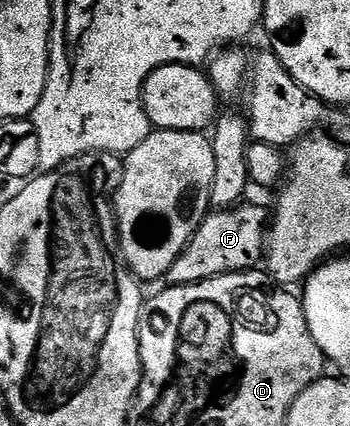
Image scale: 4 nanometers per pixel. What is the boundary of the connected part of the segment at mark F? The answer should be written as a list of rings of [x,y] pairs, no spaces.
[[[239,205],[229,209],[218,209],[207,215],[200,224],[198,231],[190,239],[190,243],[180,253],[178,259],[171,265],[169,282],[174,285],[202,283],[206,279],[215,279],[217,275],[231,273],[246,273],[263,262],[264,252],[268,246],[268,211],[262,207],[246,207]]]

